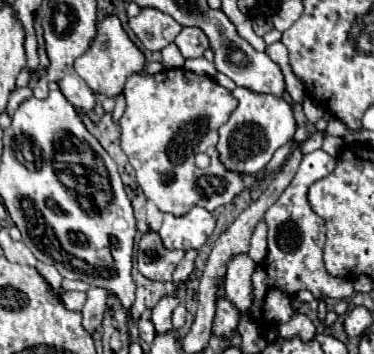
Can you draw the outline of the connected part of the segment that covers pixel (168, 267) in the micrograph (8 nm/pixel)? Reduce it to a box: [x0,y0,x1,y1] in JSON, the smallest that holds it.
[138,229,184,281]

